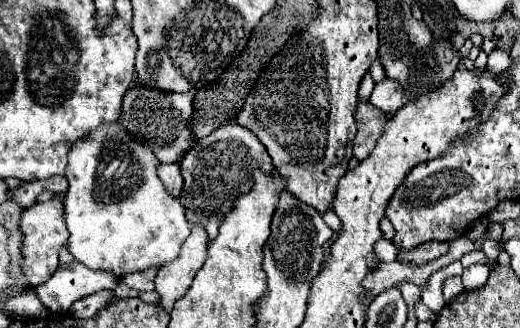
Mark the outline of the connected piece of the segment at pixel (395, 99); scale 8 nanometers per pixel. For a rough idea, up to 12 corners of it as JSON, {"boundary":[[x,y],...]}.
{"boundary":[[398,81],[376,83],[370,101],[384,113],[408,103]]}

